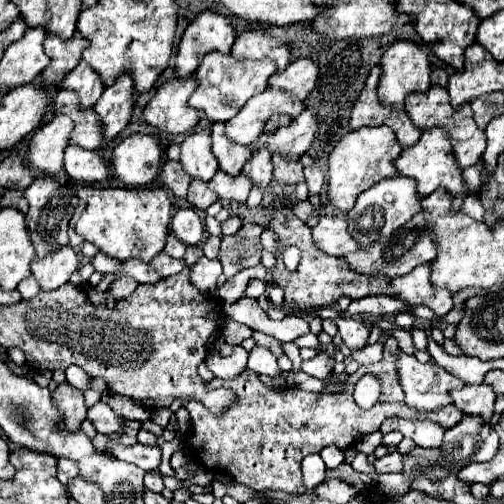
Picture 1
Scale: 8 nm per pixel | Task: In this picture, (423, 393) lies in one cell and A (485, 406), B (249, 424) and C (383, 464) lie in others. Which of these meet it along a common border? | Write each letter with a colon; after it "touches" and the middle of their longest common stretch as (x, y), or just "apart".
A: touches (452, 390)
B: touches (404, 394)
C: apart

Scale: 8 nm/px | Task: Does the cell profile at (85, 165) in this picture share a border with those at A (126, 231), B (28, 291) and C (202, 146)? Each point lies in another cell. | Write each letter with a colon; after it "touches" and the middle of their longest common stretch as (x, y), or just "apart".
A: touches (86, 183)
B: apart
C: apart

